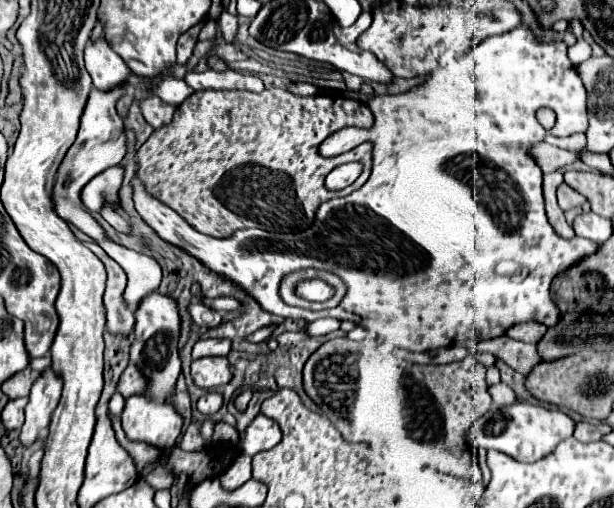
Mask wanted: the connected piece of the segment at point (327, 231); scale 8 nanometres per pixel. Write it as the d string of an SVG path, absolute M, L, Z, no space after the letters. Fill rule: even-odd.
M520 25L520 27L516 27L516 29L512 29L512 31L504 33L504 35L496 35L496 37L484 39L474 49L470 49L466 55L462 55L454 63L454 67L436 69L434 73L428 75L428 79L422 85L418 85L418 87L414 87L414 89L410 89L406 93L376 95L376 97L372 97L368 101L368 107L374 113L374 125L371 128L345 127L340 129L340 131L332 133L330 137L326 137L322 141L322 145L318 147L318 151L320 151L322 157L336 157L340 153L346 153L346 151L354 149L360 143L369 141L373 145L372 175L364 183L364 187L360 187L358 191L350 193L348 197L330 199L330 201L322 203L320 209L318 209L314 225L310 229L306 229L306 231L300 231L300 233L270 233L270 231L262 231L262 229L240 229L240 231L236 231L228 239L208 237L208 235L202 235L202 233L190 229L190 225L186 225L186 221L182 221L182 217L178 217L178 213L174 213L166 205L160 205L160 201L150 197L142 189L142 183L134 179L132 185L134 185L134 205L136 205L136 211L156 231L156 235L162 241L182 249L184 253L196 257L202 265L206 265L216 275L236 283L264 311L268 311L272 315L290 317L290 319L304 319L306 323L312 323L312 321L328 315L326 311L312 313L312 311L306 311L306 309L300 309L300 307L290 307L284 301L280 301L280 295L278 295L278 285L280 285L280 279L284 275L288 275L292 271L298 271L298 269L314 267L314 269L326 269L326 271L336 273L348 285L348 295L340 303L340 307L344 311L354 313L358 317L366 317L366 319L378 319L378 321L392 321L394 319L394 325L398 325L398 337L394 337L396 345L400 349L408 349L408 351L432 351L432 349L448 347L448 345L452 345L456 341L466 341L466 339L476 339L476 341L492 339L492 337L498 337L498 335L506 333L512 325L522 323L522 321L540 321L544 325L554 325L558 321L560 313L558 313L554 301L550 299L550 281L556 277L558 271L578 263L582 257L588 257L598 247L594 241L588 241L588 239L582 239L582 237L564 239L564 237L556 235L556 231L552 229L552 225L548 223L546 213L544 213L542 171L536 165L536 161L530 157L530 149L536 143L544 141L544 137L548 133L556 137L566 137L566 135L572 135L572 133L584 133L586 125L588 125L588 121L586 121L586 89L584 89L584 85L582 85L574 65L566 57L566 45L564 43L544 43L544 41L536 39L524 25ZM540 107L550 107L556 113L555 125L550 130L544 129L538 123L538 119L536 119L536 111ZM476 197L494 197L494 199L490 199L486 205L482 205L482 203L478 203Z

